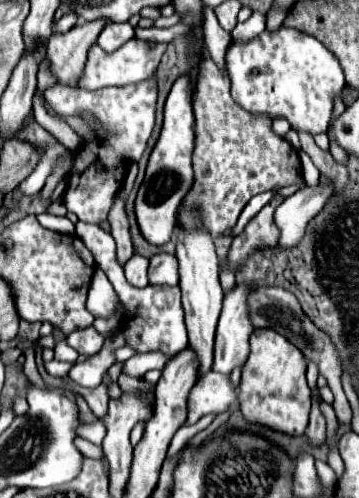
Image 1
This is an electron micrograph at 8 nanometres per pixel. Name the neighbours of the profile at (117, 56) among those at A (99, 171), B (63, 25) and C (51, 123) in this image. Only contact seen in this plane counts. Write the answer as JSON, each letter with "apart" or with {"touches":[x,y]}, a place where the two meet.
{"A":{"touches":[114,85]},"B":"apart","C":"apart"}

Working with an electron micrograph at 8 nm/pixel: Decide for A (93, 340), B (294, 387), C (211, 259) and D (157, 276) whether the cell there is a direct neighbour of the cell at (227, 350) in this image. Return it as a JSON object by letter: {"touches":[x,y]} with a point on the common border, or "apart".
{"A":"apart","B":{"touches":[249,346]},"C":{"touches":[215,331]},"D":"apart"}

